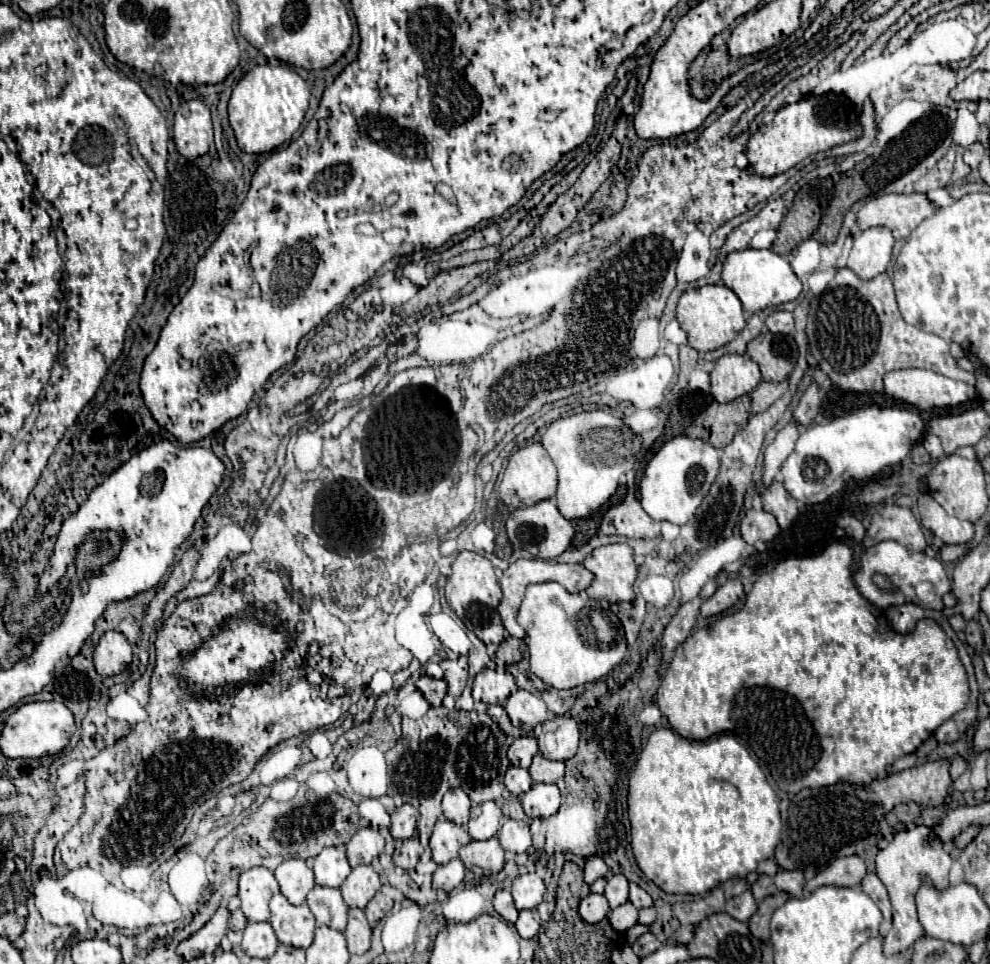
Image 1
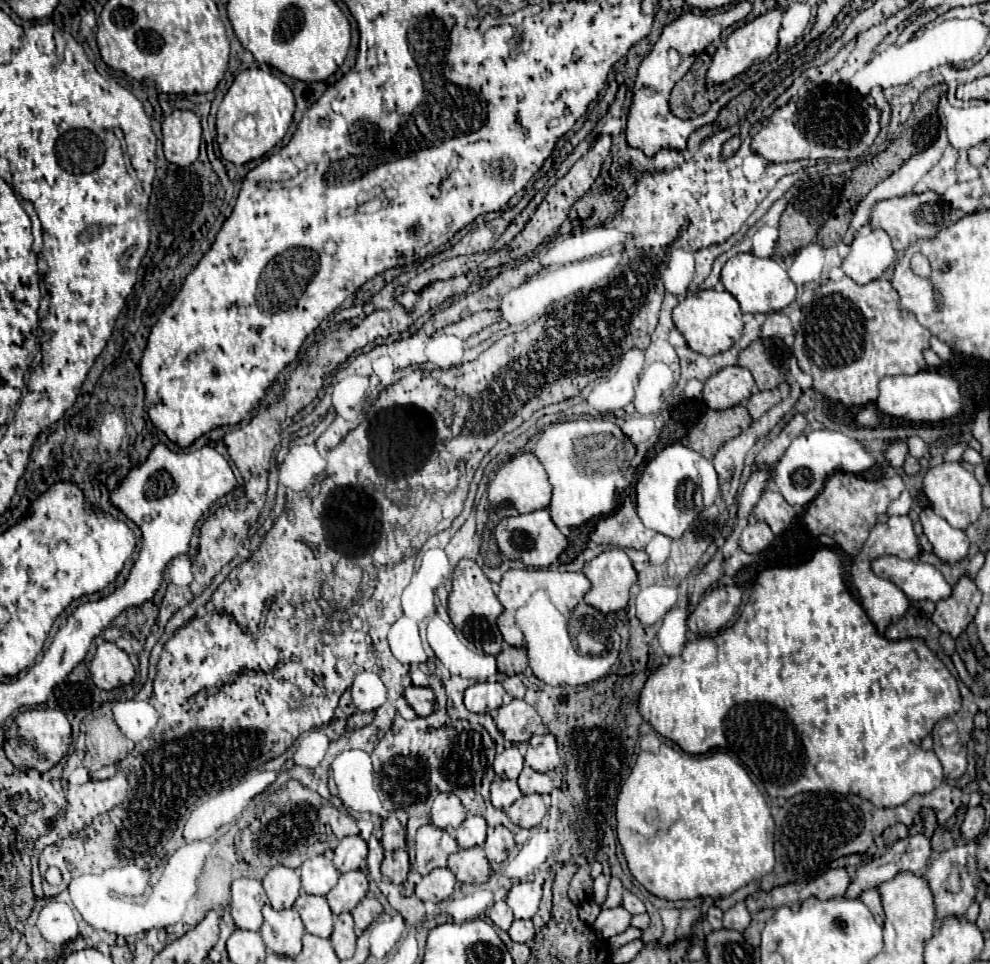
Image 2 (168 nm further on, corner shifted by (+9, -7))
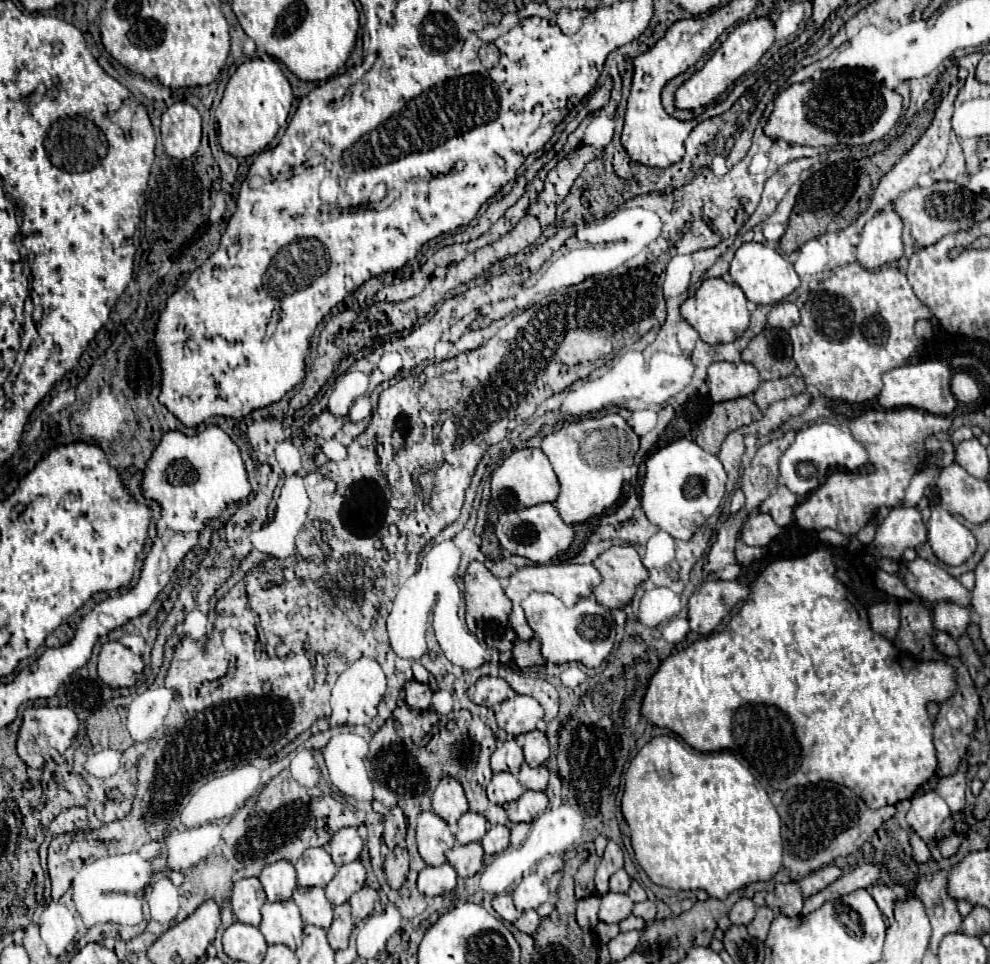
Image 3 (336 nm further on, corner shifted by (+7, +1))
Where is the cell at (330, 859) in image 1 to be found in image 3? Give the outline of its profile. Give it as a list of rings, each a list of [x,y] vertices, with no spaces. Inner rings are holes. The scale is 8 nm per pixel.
[[[308,848],[296,862],[296,874],[300,886],[320,886],[324,888],[338,868],[324,848]]]

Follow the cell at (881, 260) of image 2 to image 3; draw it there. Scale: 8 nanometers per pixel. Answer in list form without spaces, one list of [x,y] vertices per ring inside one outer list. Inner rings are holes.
[[[894,210],[874,216],[870,222],[866,222],[860,234],[860,244],[856,246],[858,264],[866,270],[876,270],[896,262],[904,254],[900,236],[902,218]]]

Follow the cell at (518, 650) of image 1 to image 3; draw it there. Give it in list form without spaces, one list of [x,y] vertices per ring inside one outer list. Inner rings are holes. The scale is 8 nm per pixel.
[[[536,638],[532,640],[516,640],[514,648],[512,648],[512,658],[520,668],[528,668],[528,666],[536,666],[542,664],[544,658],[540,654],[540,642]]]

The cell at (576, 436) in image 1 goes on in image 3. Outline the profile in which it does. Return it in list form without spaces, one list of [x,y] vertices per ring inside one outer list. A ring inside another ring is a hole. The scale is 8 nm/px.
[[[608,414],[604,418],[582,418],[564,424],[542,438],[542,452],[548,456],[560,482],[560,496],[554,504],[568,524],[602,514],[618,500],[624,482],[622,470],[632,464],[632,458],[638,452],[638,436],[634,440],[632,432],[634,430],[622,416]]]

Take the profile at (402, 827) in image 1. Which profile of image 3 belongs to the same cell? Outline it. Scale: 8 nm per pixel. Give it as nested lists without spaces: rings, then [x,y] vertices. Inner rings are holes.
[[[400,806],[392,808],[384,818],[384,842],[390,850],[406,838],[406,828],[408,828],[408,818],[404,816],[402,808]]]

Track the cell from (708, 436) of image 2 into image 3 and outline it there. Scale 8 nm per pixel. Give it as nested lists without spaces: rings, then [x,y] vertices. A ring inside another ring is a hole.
[[[748,396],[728,400],[728,402],[718,402],[712,406],[710,416],[692,432],[692,440],[706,452],[718,454],[720,444],[732,430],[750,424],[760,416],[762,414],[758,406]]]

